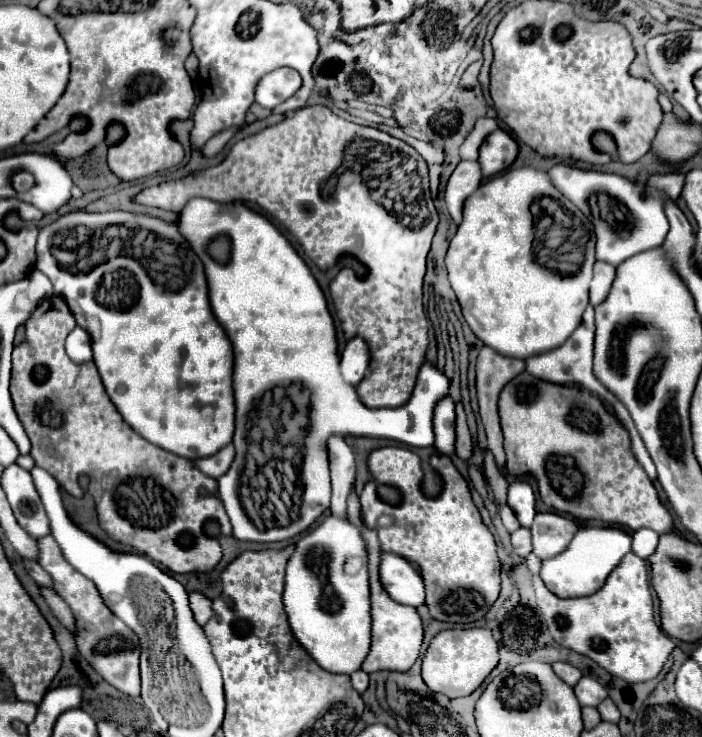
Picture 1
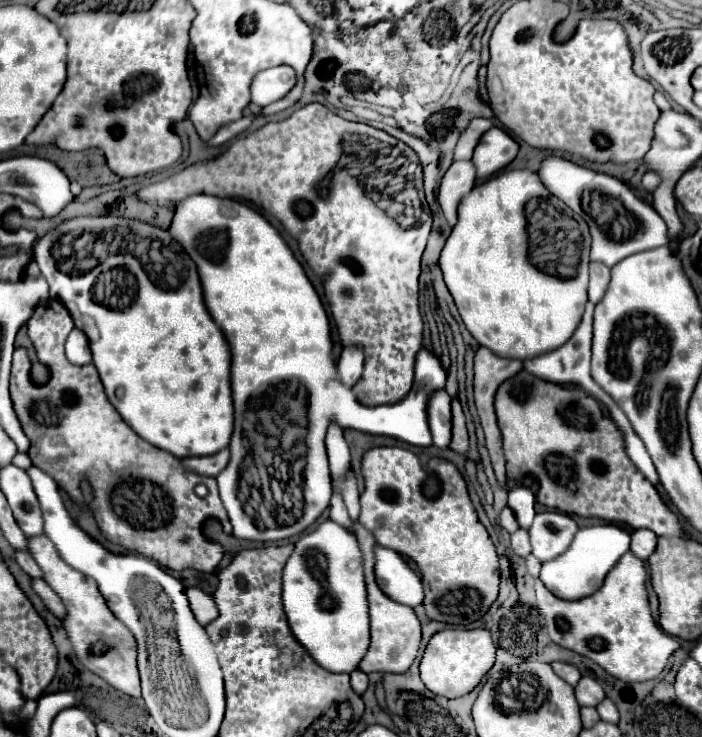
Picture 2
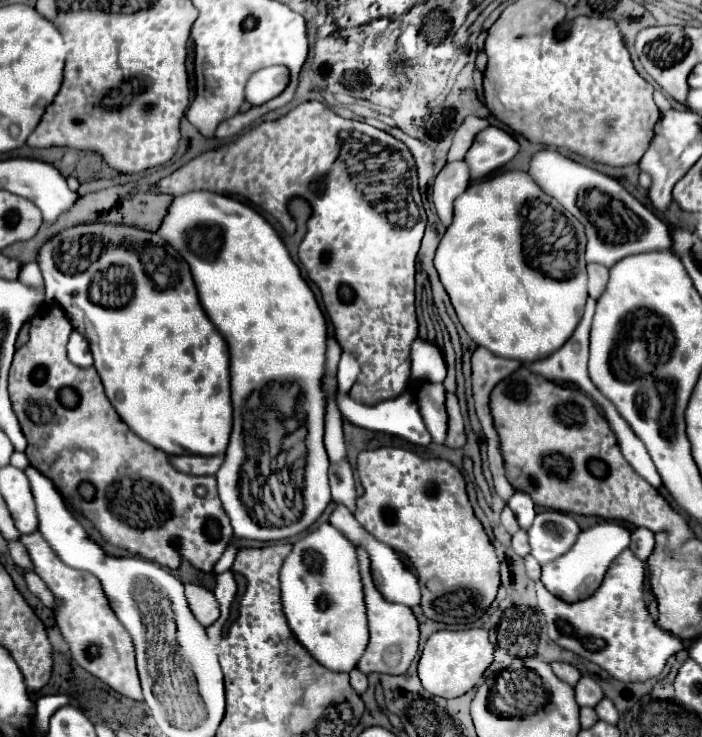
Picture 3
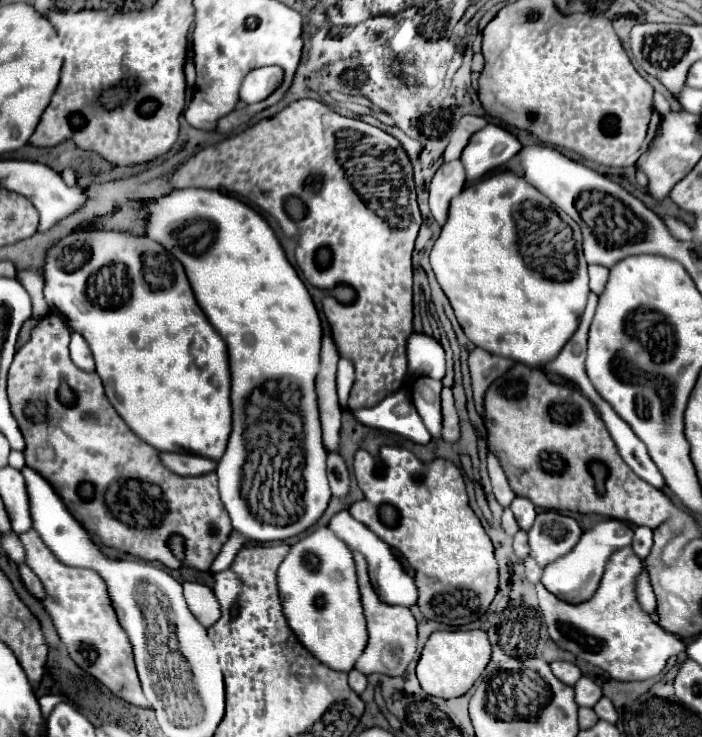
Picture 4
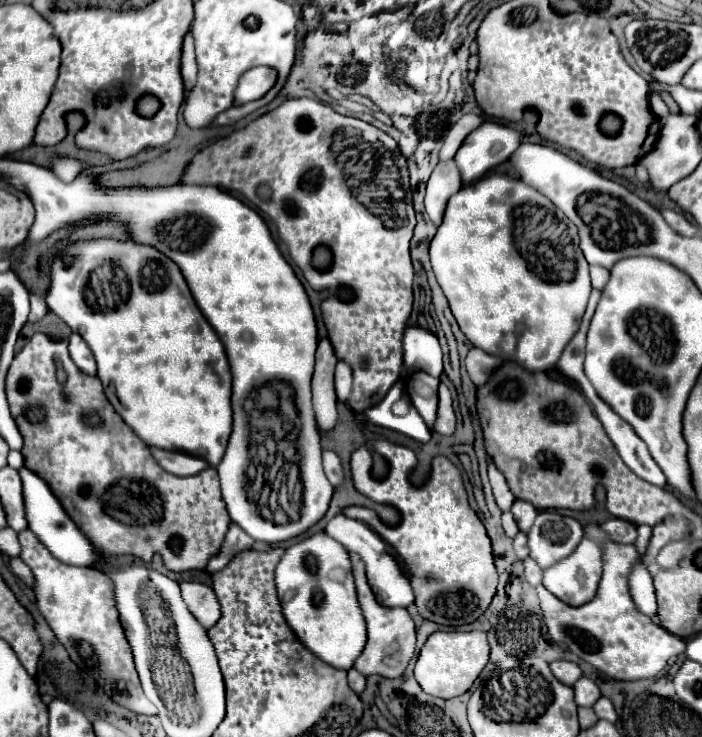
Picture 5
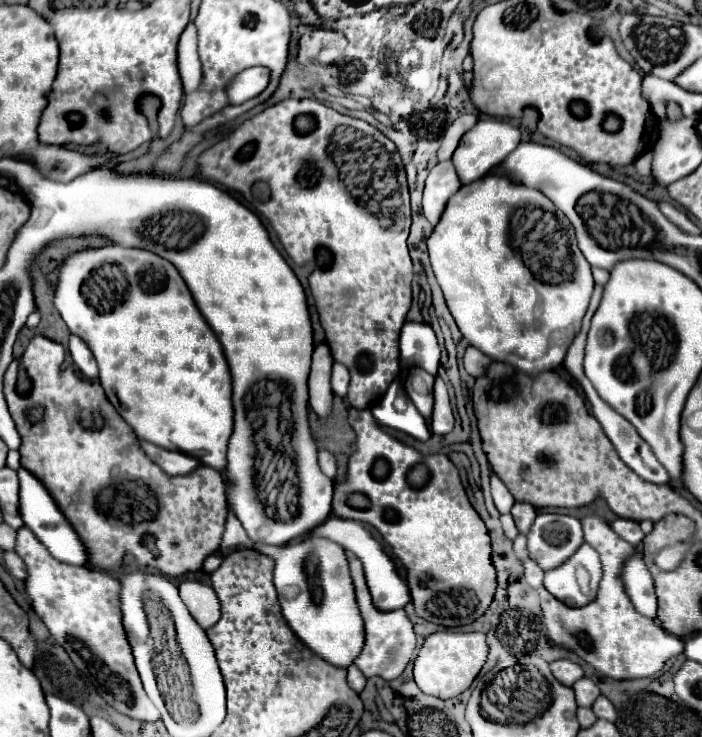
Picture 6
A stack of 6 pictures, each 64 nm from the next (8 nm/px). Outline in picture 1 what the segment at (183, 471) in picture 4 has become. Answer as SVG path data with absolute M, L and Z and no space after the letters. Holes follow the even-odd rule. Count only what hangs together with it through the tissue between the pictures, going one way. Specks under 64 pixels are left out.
M228 444L226 448L222 448L220 452L208 456L208 458L194 460L194 466L200 468L200 472L204 472L206 476L218 478L218 476L222 476L230 468L232 456L234 456L234 448L232 448L232 444Z

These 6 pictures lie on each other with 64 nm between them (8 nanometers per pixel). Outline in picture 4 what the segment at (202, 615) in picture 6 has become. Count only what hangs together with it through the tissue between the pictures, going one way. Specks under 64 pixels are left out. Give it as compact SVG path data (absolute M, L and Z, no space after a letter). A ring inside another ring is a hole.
M184 582L184 598L190 608L190 612L196 616L196 620L210 628L220 618L220 604L212 592L212 588L198 584L198 582Z

